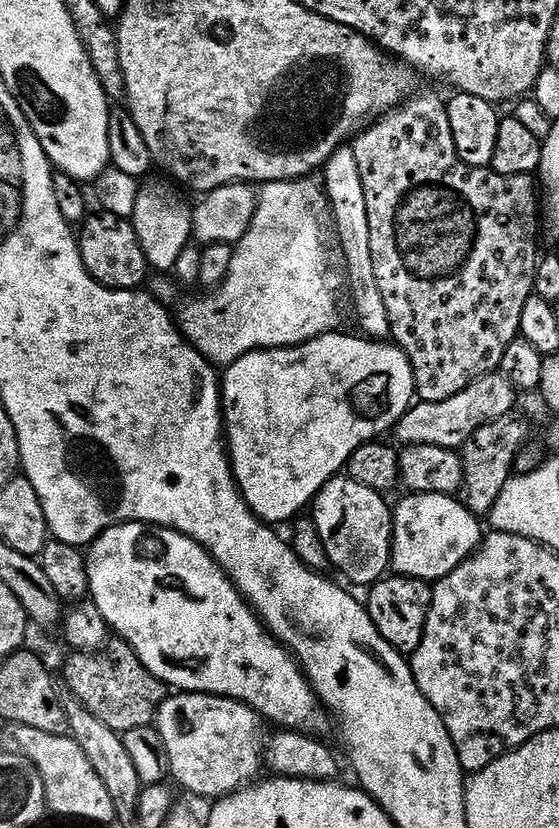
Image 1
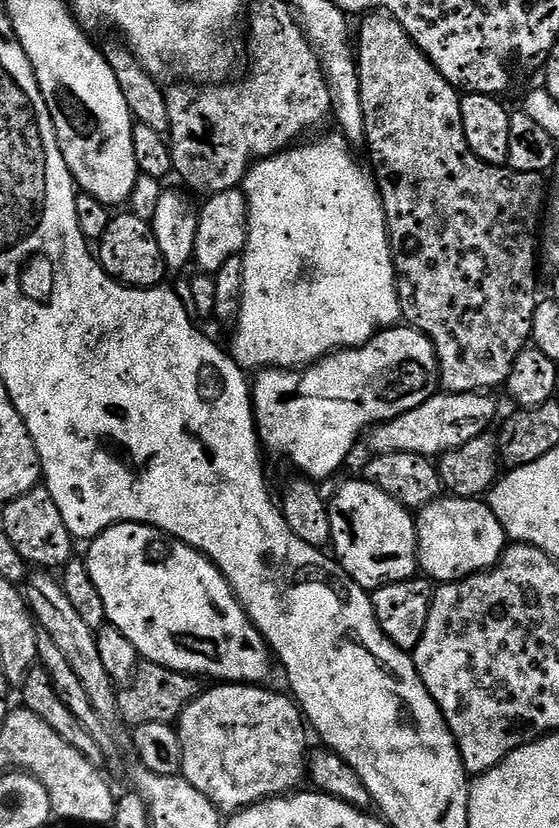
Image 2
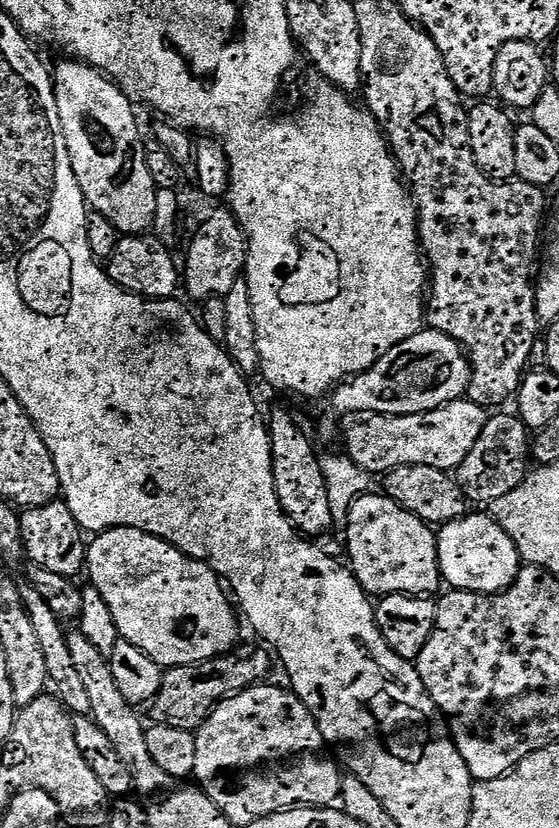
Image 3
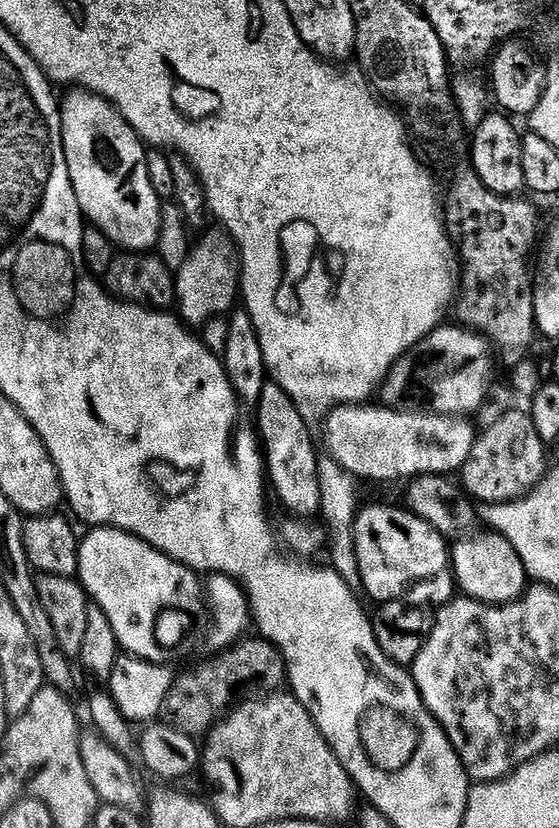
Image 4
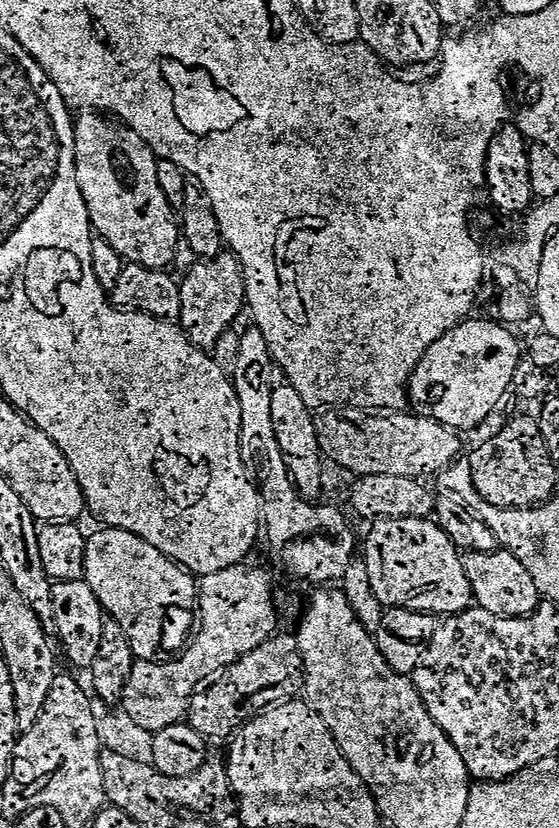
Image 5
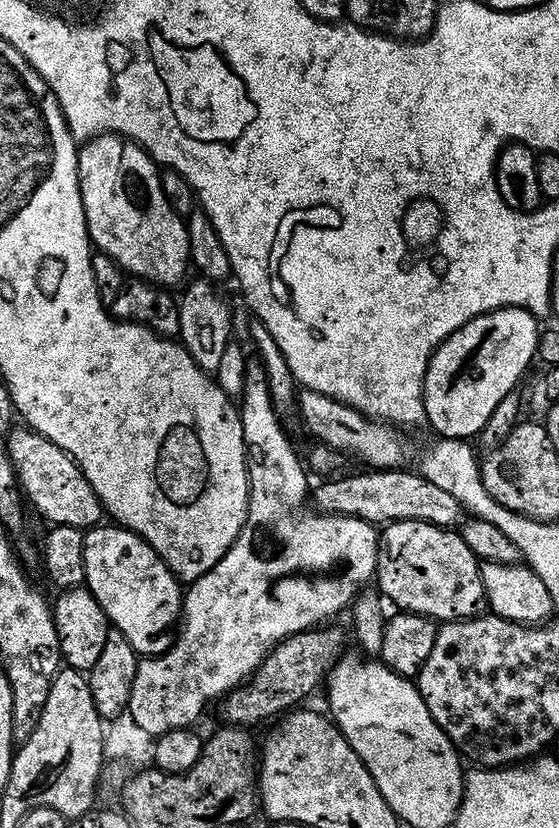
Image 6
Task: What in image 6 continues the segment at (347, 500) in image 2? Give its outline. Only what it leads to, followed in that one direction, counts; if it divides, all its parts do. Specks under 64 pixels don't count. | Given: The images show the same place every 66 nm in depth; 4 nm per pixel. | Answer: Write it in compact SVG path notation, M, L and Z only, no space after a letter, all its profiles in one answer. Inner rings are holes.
M398 522L387 525L380 532L380 560L376 563L379 591L388 600L392 599L397 609L415 612L417 616L426 616L433 622L471 620L481 615L486 600L481 567L481 561L476 559L470 546L466 546L459 531L439 528L426 522Z

